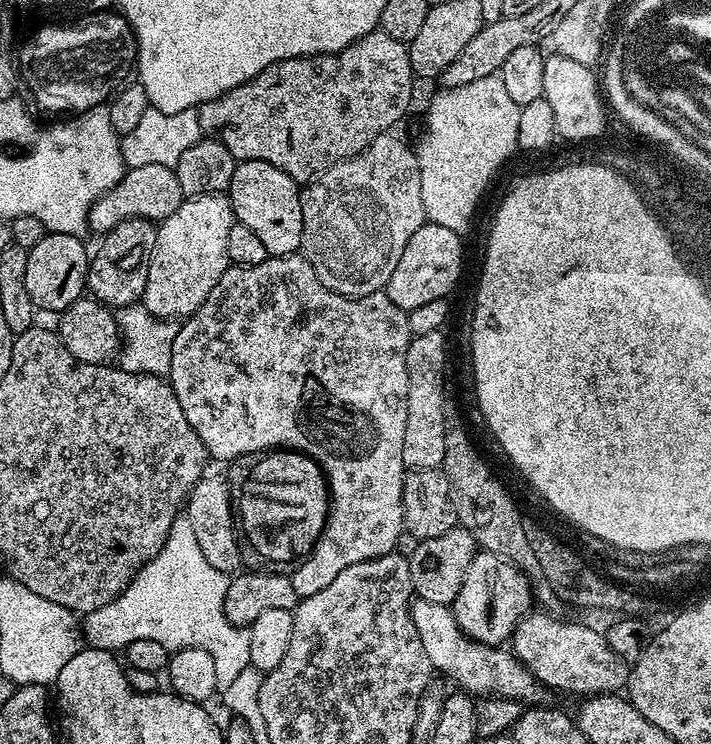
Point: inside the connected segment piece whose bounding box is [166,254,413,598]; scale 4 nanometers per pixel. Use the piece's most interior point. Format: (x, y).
(273, 360)

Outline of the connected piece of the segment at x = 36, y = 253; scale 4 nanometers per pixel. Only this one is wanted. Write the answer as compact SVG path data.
M48 232L38 246L28 249L26 294L30 294L37 309L45 308L48 312L59 314L85 295L90 252L84 249L84 243L78 236Z

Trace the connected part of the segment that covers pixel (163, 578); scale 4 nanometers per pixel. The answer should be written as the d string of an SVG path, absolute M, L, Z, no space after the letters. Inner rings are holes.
M181 514L176 517L174 526L170 526L170 534L168 535L167 542L162 546L162 550L158 550L158 554L154 558L150 558L150 562L146 562L146 566L142 566L136 571L135 578L126 585L122 590L122 594L118 594L118 598L114 598L106 606L89 612L83 617L83 639L86 641L87 647L106 650L113 654L128 648L130 642L138 642L138 638L151 638L153 642L162 642L162 646L166 646L169 653L177 652L180 648L201 648L202 650L206 650L206 654L210 654L210 658L214 658L214 667L216 673L218 673L218 689L222 690L226 686L230 686L230 682L234 682L234 678L238 678L238 674L242 674L242 670L250 667L250 638L248 637L247 627L231 623L228 619L228 611L224 608L229 579L229 573L222 570L214 570L214 566L210 566L210 562L206 562L206 557L203 556L202 550L198 547L198 538L194 538L194 530L190 527L187 515Z

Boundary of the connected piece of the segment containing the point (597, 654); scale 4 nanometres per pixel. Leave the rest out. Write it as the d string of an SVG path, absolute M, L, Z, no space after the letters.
M533 610L518 622L510 637L510 651L545 689L573 692L579 698L616 694L627 685L629 665L610 646L607 635L584 624L567 624L544 610Z

